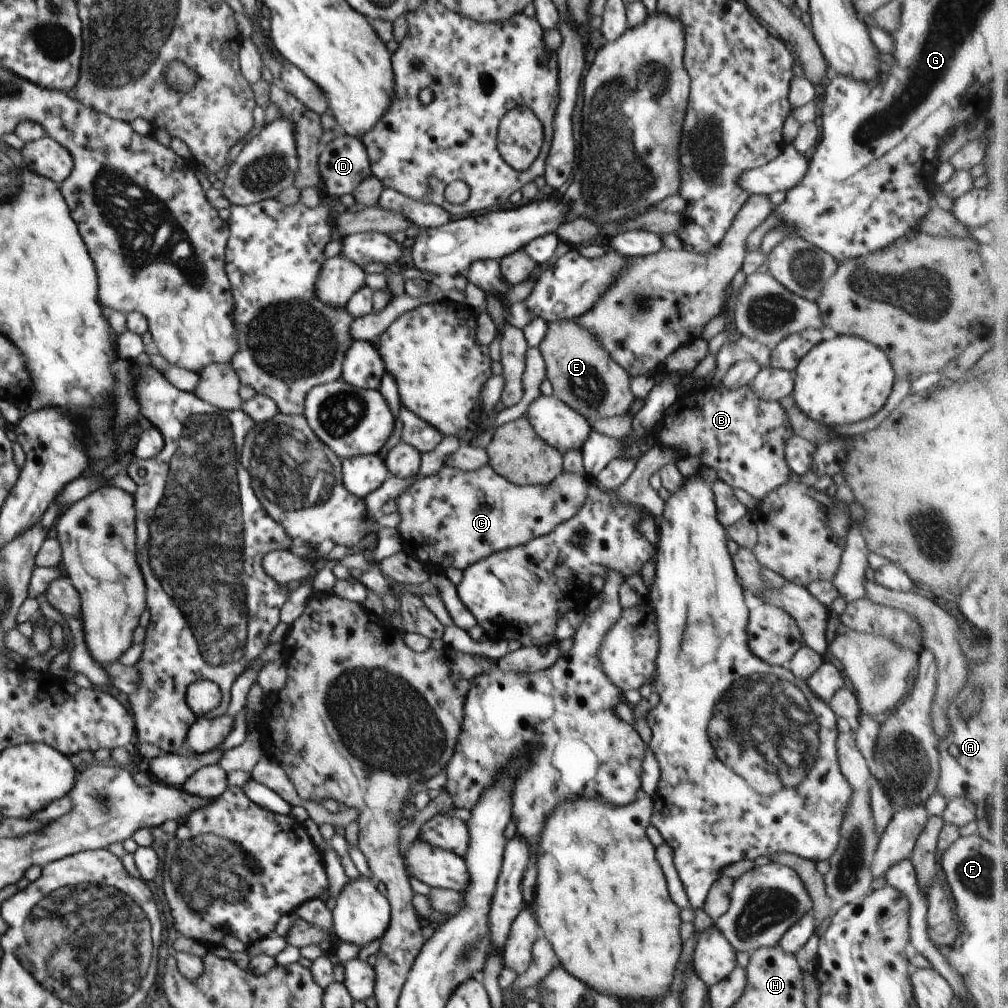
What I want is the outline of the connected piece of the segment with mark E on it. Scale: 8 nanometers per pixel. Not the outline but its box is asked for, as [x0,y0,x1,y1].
[539,319,636,424]

